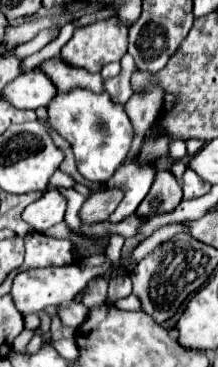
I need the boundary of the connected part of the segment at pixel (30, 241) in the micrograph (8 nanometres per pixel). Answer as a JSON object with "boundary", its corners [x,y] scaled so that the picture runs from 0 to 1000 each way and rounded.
{"boundary":[[[188,632],[115,643],[115,714],[87,741],[298,719],[335,719],[335,665],[317,654],[252,654]]]}

